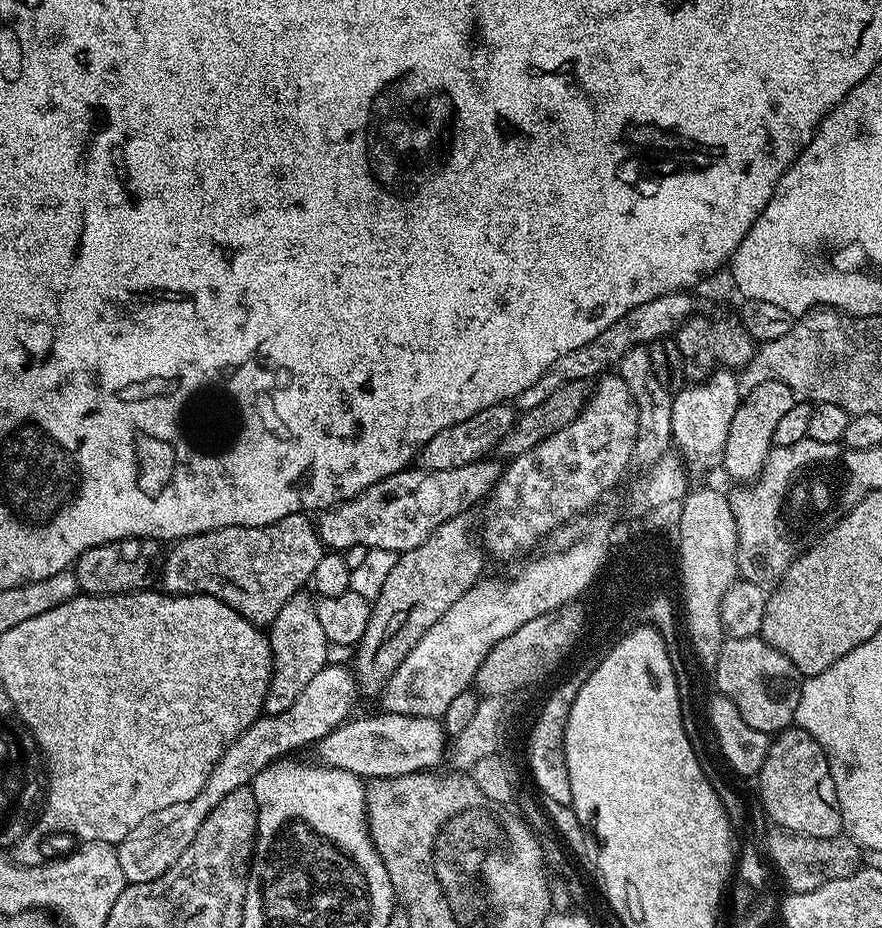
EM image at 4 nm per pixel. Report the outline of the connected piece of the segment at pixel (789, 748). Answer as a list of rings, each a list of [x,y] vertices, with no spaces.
[[[789,726],[769,743],[758,783],[760,800],[773,825],[814,838],[841,835],[844,819],[834,778],[828,773],[828,756],[806,730]]]

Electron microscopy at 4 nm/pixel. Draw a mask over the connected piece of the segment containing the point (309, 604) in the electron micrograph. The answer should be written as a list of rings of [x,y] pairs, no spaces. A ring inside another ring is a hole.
[[[299,592],[290,597],[269,625],[272,676],[264,699],[264,712],[267,715],[276,716],[288,710],[310,679],[327,667],[329,642],[318,619],[315,601],[309,596],[306,592]]]

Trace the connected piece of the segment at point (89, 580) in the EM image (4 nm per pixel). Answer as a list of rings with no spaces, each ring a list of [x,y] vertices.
[[[133,538],[109,544],[93,544],[76,560],[76,586],[90,596],[124,596],[127,592],[143,592],[157,583],[162,572],[162,548],[154,540]]]

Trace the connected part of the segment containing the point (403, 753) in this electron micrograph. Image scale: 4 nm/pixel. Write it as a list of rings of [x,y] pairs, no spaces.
[[[393,712],[379,715],[364,716],[361,720],[349,719],[323,736],[318,742],[319,759],[327,767],[347,770],[361,778],[405,776],[411,772],[432,770],[443,756],[445,759],[446,733],[439,719],[431,716],[403,716]]]

